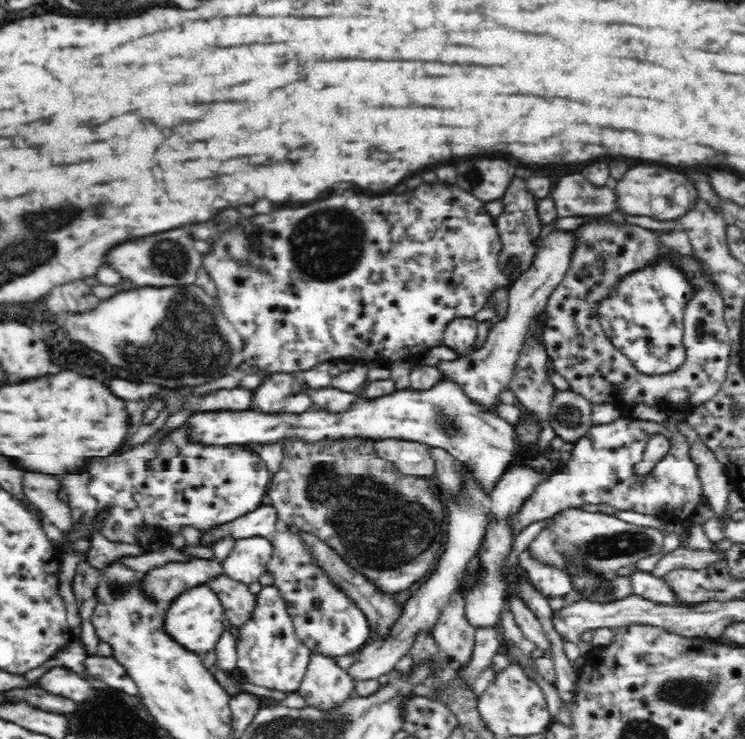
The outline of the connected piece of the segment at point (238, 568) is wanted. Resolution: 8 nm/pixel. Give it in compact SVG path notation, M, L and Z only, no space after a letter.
M264 537L238 539L230 555L222 562L222 572L245 585L258 581L272 558L274 547Z

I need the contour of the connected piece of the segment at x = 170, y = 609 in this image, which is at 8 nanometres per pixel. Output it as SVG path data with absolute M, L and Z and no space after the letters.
M204 584L185 590L166 606L164 631L187 651L203 655L215 649L222 632L224 632L222 625L224 619L220 600L214 595L212 589Z

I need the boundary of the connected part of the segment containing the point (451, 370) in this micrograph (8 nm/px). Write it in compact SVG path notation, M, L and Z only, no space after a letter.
M552 231L538 246L528 270L520 272L516 280L508 286L506 315L489 330L484 346L466 358L458 358L452 362L440 362L436 365L442 371L444 378L456 382L459 388L462 388L463 394L466 394L471 403L476 403L482 409L496 413L496 406L500 403L500 394L510 388L513 370L532 324L536 322L538 316L543 314L552 290L562 282L562 277L568 272L572 248L574 248L574 243L572 243L572 235L569 231Z

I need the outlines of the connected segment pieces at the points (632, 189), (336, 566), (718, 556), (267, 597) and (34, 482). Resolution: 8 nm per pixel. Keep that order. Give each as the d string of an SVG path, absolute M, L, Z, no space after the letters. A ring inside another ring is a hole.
M634 166L624 174L622 180L616 182L616 196L618 196L618 208L622 210L622 213L650 216L658 221L666 221L669 219L678 220L680 216L684 216L690 210L692 200L696 196L696 190L688 178L678 177L678 172L670 172L670 170L664 170L658 166ZM680 185L692 194L688 204L680 204L682 202L680 194L674 194L674 190Z
M280 522L278 529L292 531L294 535L300 537L300 541L304 543L304 547L308 548L307 556L309 557L309 562L316 563L330 577L330 581L334 583L334 587L338 587L340 591L344 592L345 596L348 596L357 605L357 608L362 610L369 620L369 627L374 637L388 636L390 626L396 622L394 618L400 616L400 610L403 608L392 594L378 591L378 588L374 587L374 584L370 583L362 573L348 566L346 561L338 556L331 546L320 540L314 533L306 532L301 528L295 528L295 524L281 524Z
M678 546L675 550L660 558L651 573L654 576L662 577L674 568L700 570L718 561L725 560L726 557L727 553L720 552L720 550L706 550L705 548L694 550Z
M263 586L255 594L254 610L250 612L250 618L238 628L238 662L235 669L249 683L285 693L299 689L306 666L310 662L310 649L295 635L294 623L287 606L286 599L282 597L282 591L277 586Z
M25 471L23 487L29 502L35 504L45 521L54 524L65 534L71 531L71 508L69 502L59 497L58 475Z

